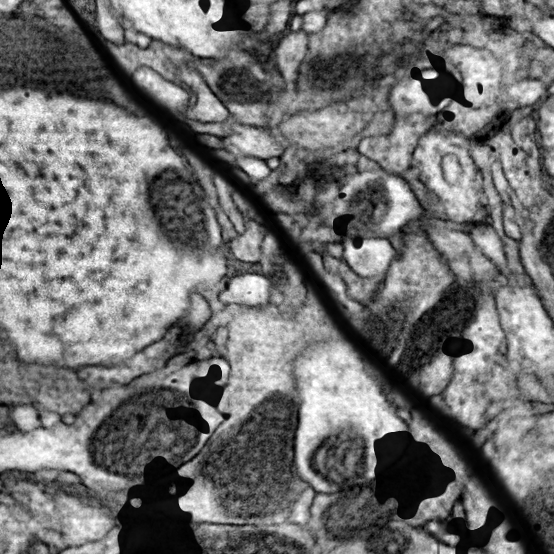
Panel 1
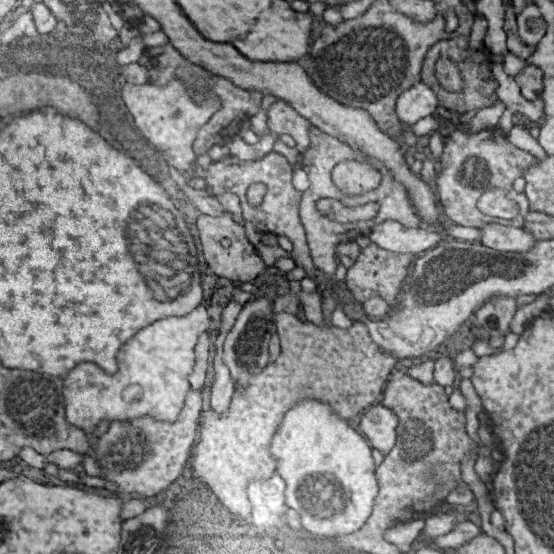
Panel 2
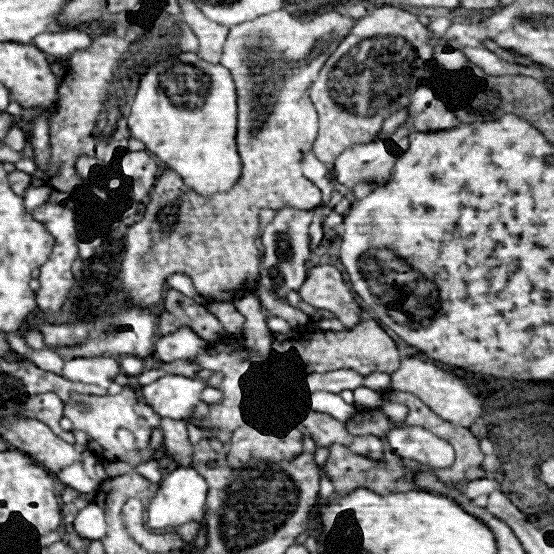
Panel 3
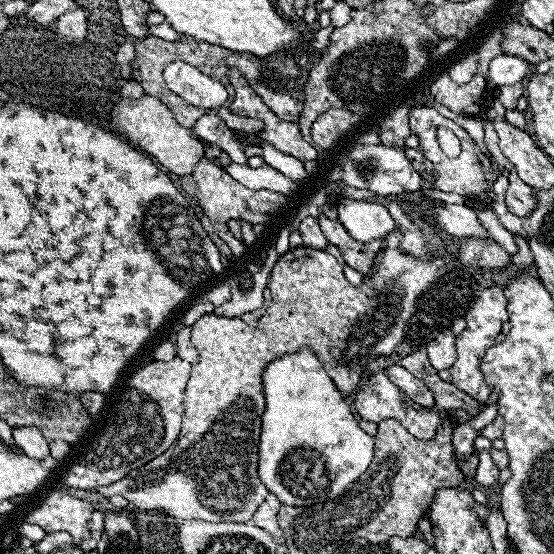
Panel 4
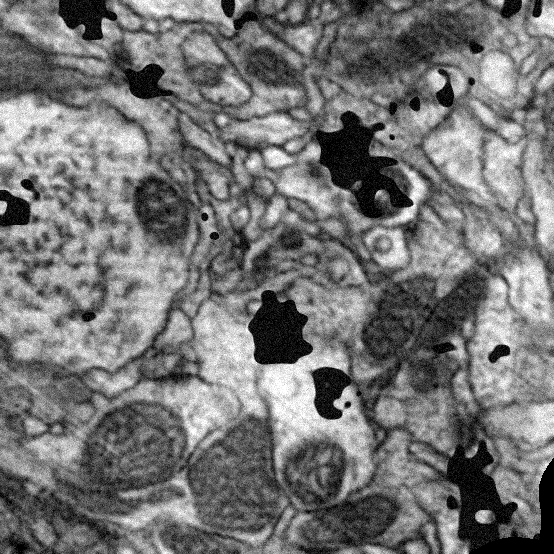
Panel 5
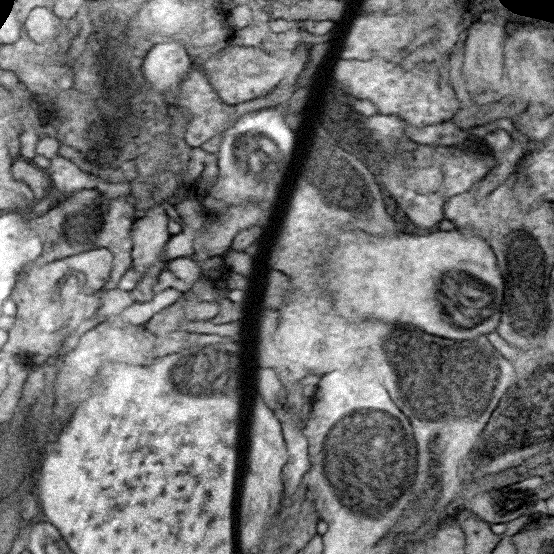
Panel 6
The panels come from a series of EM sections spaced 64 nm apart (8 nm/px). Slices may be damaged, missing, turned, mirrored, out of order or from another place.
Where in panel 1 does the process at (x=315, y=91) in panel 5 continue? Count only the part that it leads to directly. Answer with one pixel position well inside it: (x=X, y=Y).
(x=293, y=46)

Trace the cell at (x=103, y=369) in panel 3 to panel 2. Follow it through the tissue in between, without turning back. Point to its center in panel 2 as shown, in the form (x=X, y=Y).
(x=500, y=238)

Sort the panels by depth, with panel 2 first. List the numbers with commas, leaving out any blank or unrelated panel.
2, 3, 4, 1, 6, 5

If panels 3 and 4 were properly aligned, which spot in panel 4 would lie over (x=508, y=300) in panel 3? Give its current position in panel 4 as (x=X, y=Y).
(x=72, y=207)

